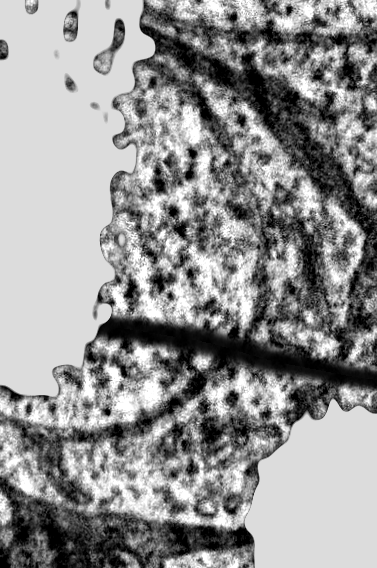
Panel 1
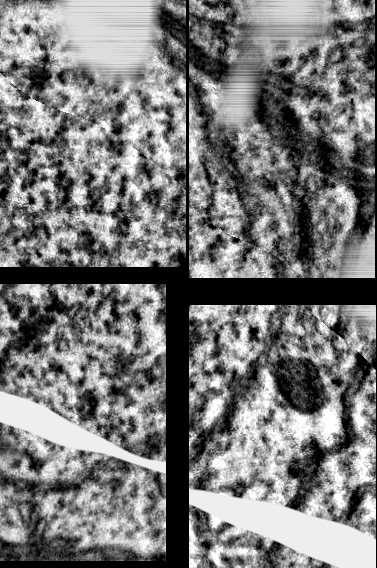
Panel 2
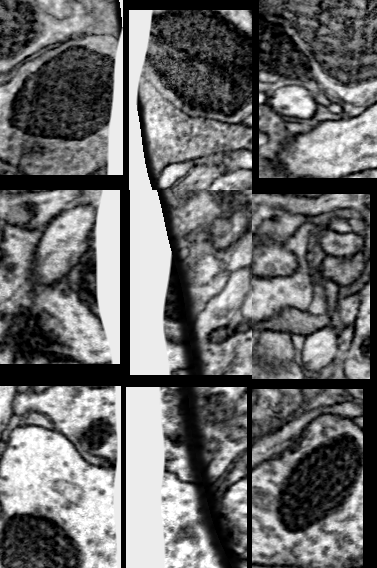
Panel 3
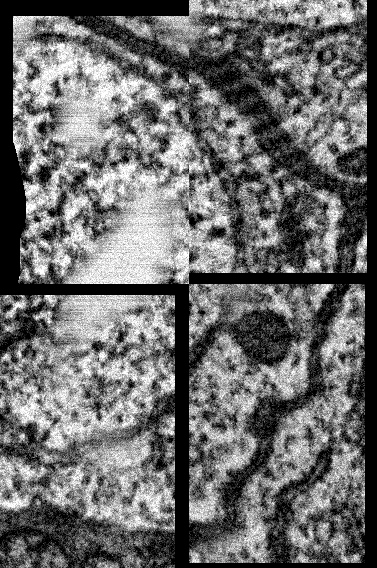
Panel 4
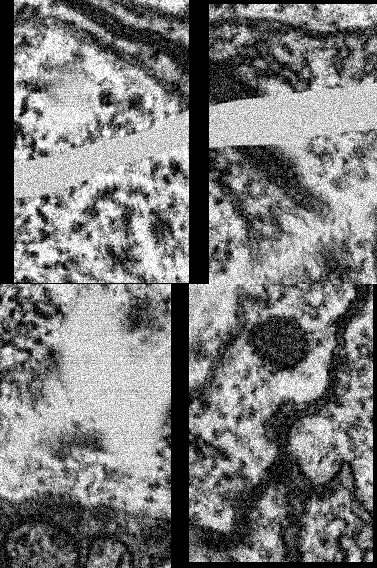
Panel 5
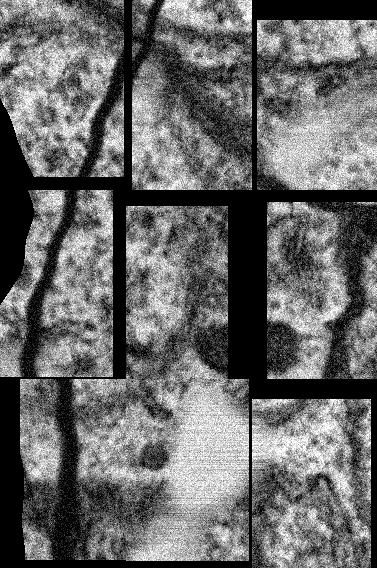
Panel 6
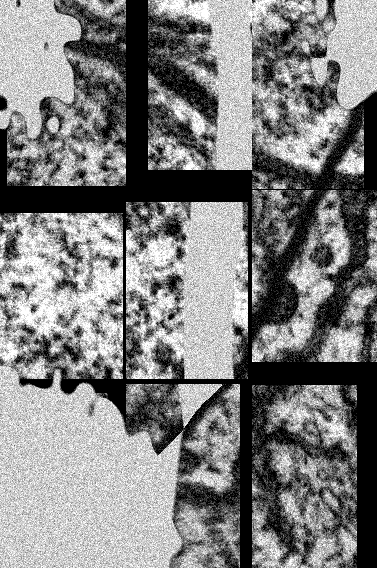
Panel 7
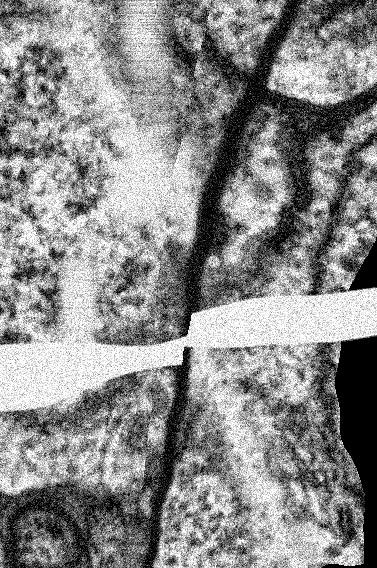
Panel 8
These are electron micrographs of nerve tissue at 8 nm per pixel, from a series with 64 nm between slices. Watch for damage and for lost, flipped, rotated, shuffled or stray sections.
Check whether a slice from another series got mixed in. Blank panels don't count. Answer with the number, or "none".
3

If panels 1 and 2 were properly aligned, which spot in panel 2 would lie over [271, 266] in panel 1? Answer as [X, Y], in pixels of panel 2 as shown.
[269, 229]

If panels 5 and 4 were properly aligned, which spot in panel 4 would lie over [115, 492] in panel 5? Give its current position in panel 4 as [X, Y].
[106, 497]

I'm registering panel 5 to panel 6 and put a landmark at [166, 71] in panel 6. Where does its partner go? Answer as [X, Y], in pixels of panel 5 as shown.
[174, 66]

